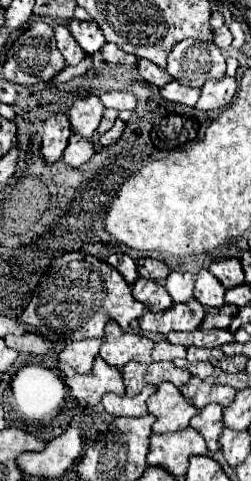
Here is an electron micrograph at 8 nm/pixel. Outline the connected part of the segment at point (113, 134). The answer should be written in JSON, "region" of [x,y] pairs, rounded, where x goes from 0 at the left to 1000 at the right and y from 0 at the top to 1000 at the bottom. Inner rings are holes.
{"region":[[[466,247],[458,260],[450,260],[450,264],[394,289],[394,297],[402,297],[402,301],[442,301],[442,297],[458,297],[458,293],[482,285],[490,268],[498,268],[498,256],[490,256],[482,247]]]}

